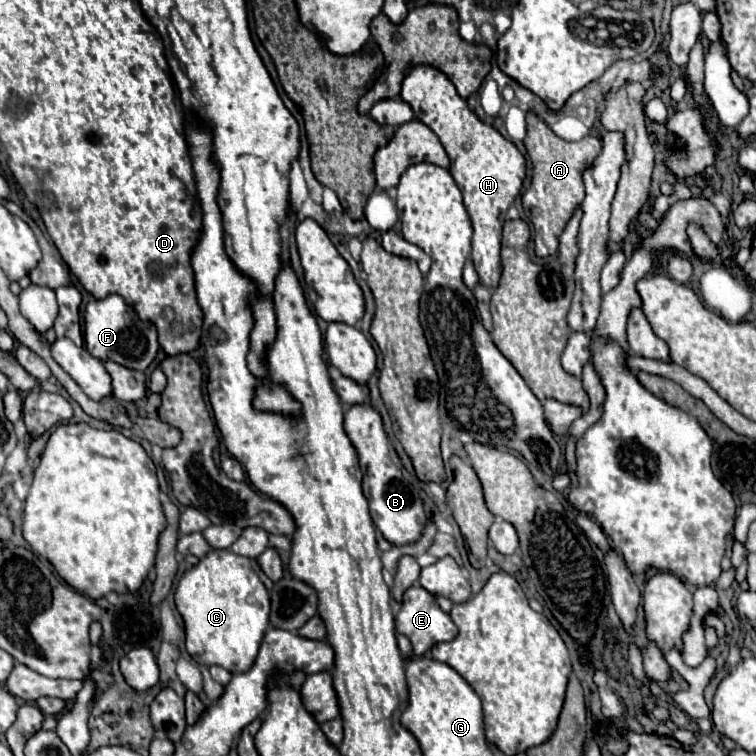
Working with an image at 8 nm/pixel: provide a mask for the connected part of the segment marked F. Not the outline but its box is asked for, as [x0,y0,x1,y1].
[84,294,160,370]

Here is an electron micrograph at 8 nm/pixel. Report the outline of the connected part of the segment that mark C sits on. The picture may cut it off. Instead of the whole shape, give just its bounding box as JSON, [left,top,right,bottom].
[176,550,270,674]

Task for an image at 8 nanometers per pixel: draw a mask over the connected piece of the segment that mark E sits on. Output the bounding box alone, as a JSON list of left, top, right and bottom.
[396,586,458,656]

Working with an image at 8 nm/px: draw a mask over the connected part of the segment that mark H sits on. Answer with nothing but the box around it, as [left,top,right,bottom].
[400,66,526,288]

